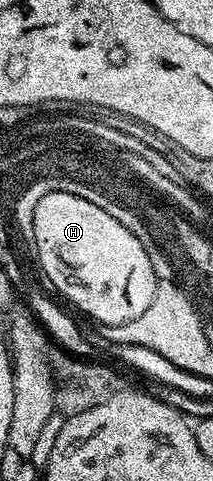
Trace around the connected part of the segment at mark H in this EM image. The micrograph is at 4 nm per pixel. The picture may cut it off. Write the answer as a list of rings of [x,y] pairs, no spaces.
[[[50,192],[48,196],[42,197],[34,211],[31,241],[36,244],[43,277],[48,277],[62,297],[69,298],[82,313],[89,314],[100,326],[125,323],[133,315],[142,315],[150,305],[150,300],[154,300],[158,278],[146,256],[146,249],[139,243],[137,236],[130,232],[130,228],[124,227],[109,213],[98,208],[97,204],[90,204],[88,200],[68,192]]]

